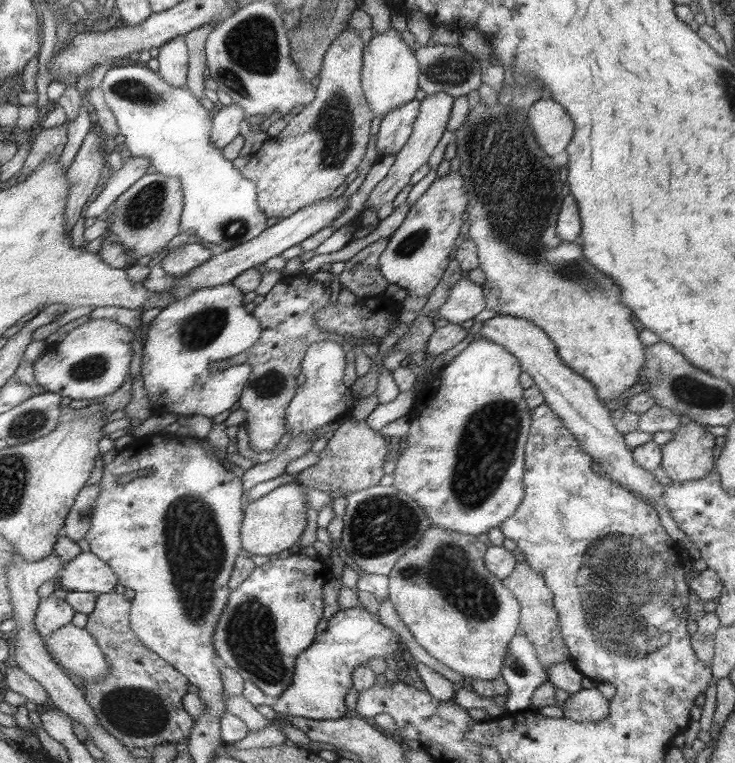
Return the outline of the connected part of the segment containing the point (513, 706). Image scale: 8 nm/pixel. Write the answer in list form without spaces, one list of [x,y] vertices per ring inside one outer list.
[[[521,630],[514,636],[513,641],[510,642],[510,646],[506,651],[504,666],[501,668],[501,675],[509,686],[510,696],[505,705],[507,712],[510,713],[528,709],[535,691],[539,686],[549,681],[549,674],[539,661],[537,648],[528,640],[528,636],[524,636],[521,633]]]

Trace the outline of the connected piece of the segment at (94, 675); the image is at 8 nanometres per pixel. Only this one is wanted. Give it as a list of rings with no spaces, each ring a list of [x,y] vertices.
[[[70,624],[54,633],[47,643],[54,658],[84,682],[98,682],[109,673],[106,653],[88,628]]]

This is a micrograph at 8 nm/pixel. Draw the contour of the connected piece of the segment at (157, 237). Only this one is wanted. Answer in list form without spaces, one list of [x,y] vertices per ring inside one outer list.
[[[145,174],[115,202],[110,233],[116,235],[129,255],[127,266],[134,265],[142,256],[151,256],[168,246],[181,233],[181,214],[184,212],[184,194],[177,178],[163,174]]]

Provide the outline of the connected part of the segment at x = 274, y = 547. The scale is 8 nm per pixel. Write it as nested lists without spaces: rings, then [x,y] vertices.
[[[298,482],[284,484],[263,498],[247,504],[246,519],[241,529],[242,548],[248,556],[269,556],[288,552],[288,548],[300,542],[308,522],[308,507],[306,491],[302,490]]]

